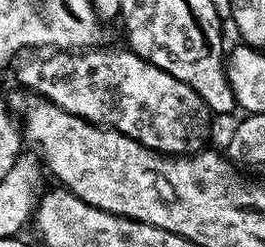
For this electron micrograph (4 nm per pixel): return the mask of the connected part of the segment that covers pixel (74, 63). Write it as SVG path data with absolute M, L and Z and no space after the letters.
M86 49L81 52L49 52L43 55L44 57L36 57L37 55L25 56L16 66L16 77L19 81L17 83L25 90L41 96L43 99L47 99L54 103L58 107L64 109L68 113L72 113L74 116L80 116L81 119L86 119L90 123L94 123L102 127L111 127L118 132L124 133L126 136L132 137L136 142L145 145L146 148L151 148L154 151L158 151L162 154L168 154L170 156L175 155L191 155L197 154L203 150L206 146L206 137L210 133L210 119L212 120L212 113L207 107L207 103L203 101L198 93L191 86L179 81L176 77L172 77L171 74L164 73L162 69L156 69L150 62L144 61L139 55L128 49L121 49L122 51L106 51L107 49Z

